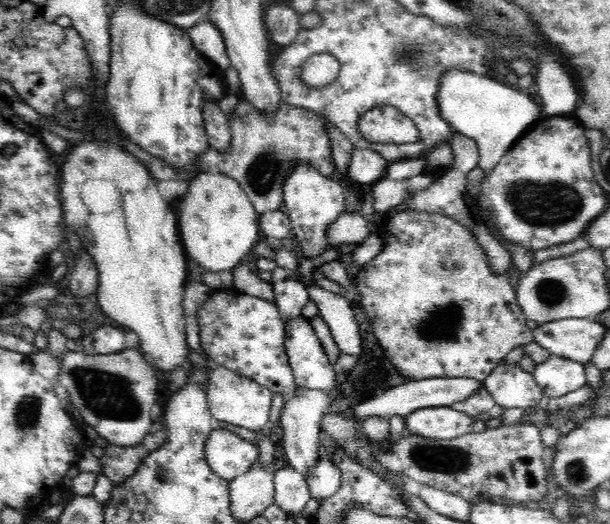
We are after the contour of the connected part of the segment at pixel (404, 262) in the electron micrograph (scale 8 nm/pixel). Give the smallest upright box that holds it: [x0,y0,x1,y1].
[355,210,533,381]

